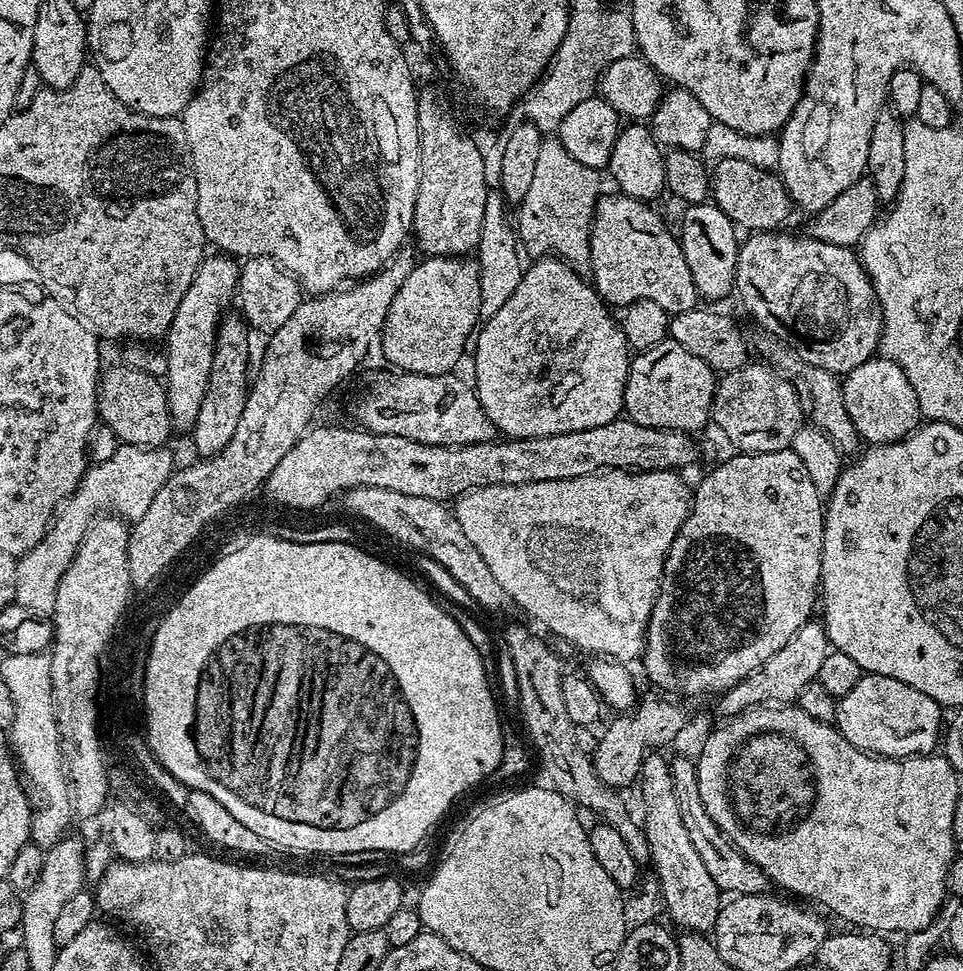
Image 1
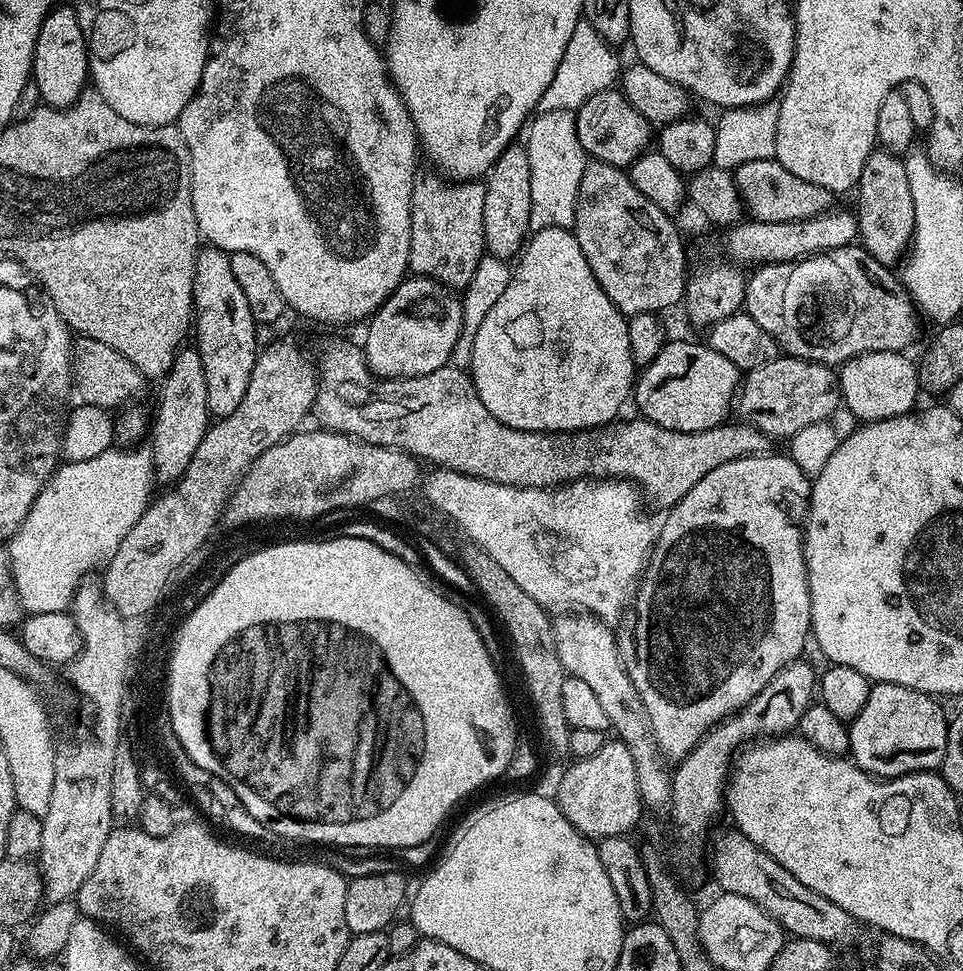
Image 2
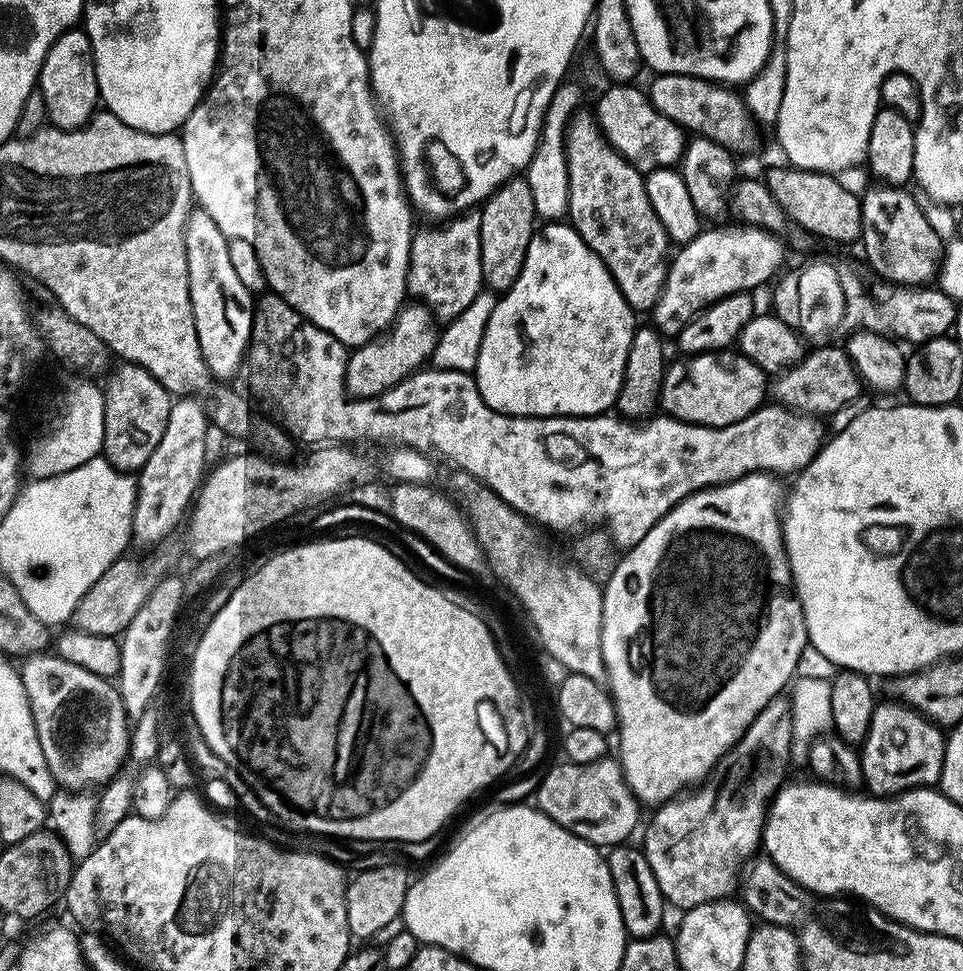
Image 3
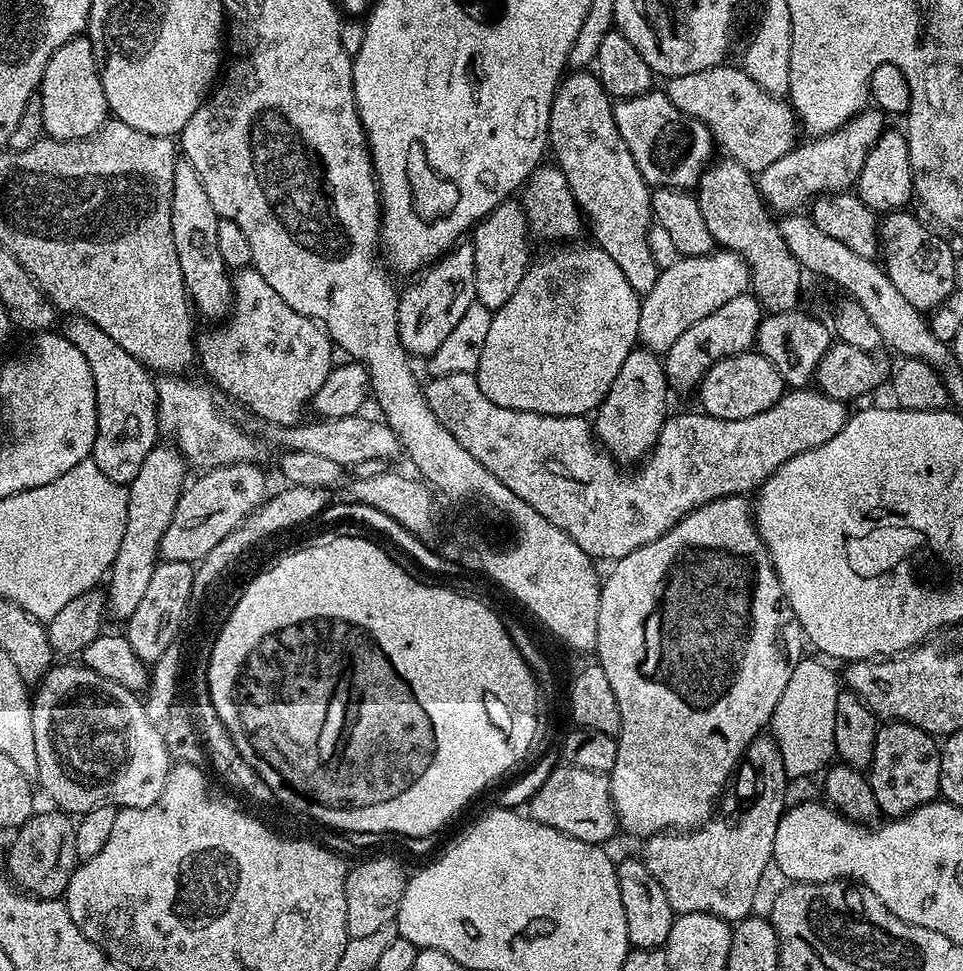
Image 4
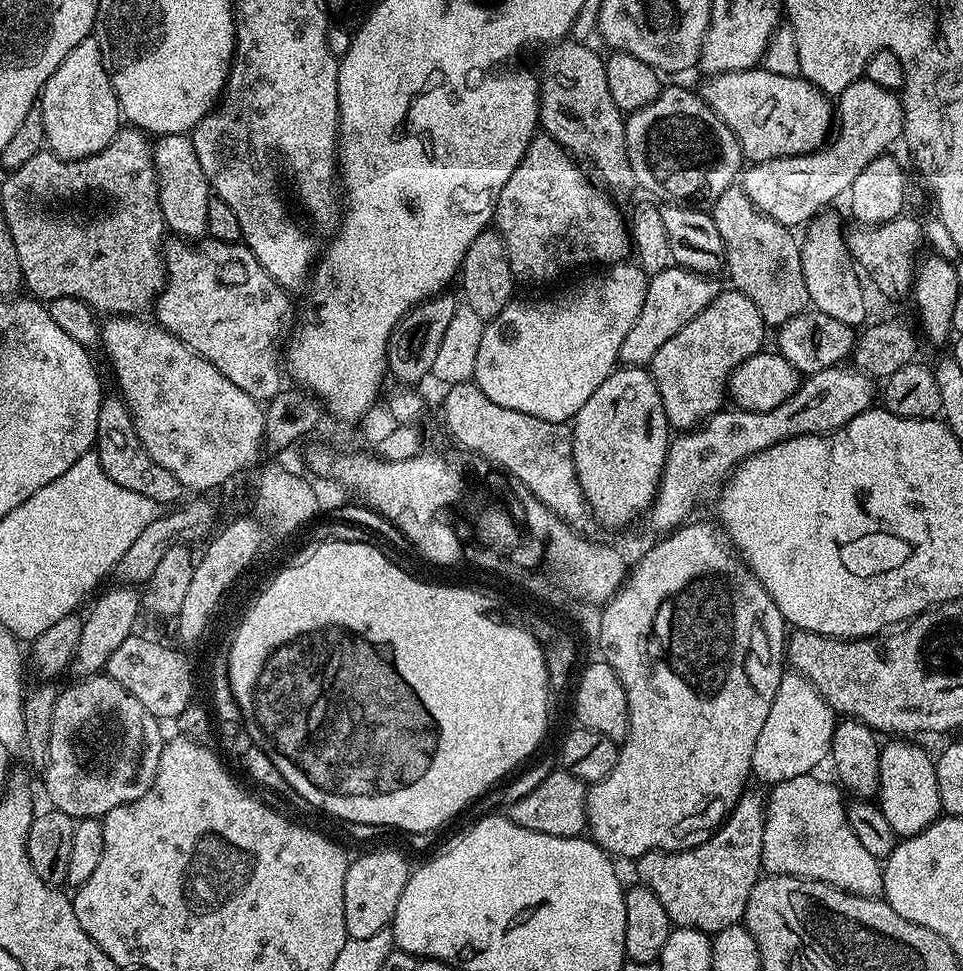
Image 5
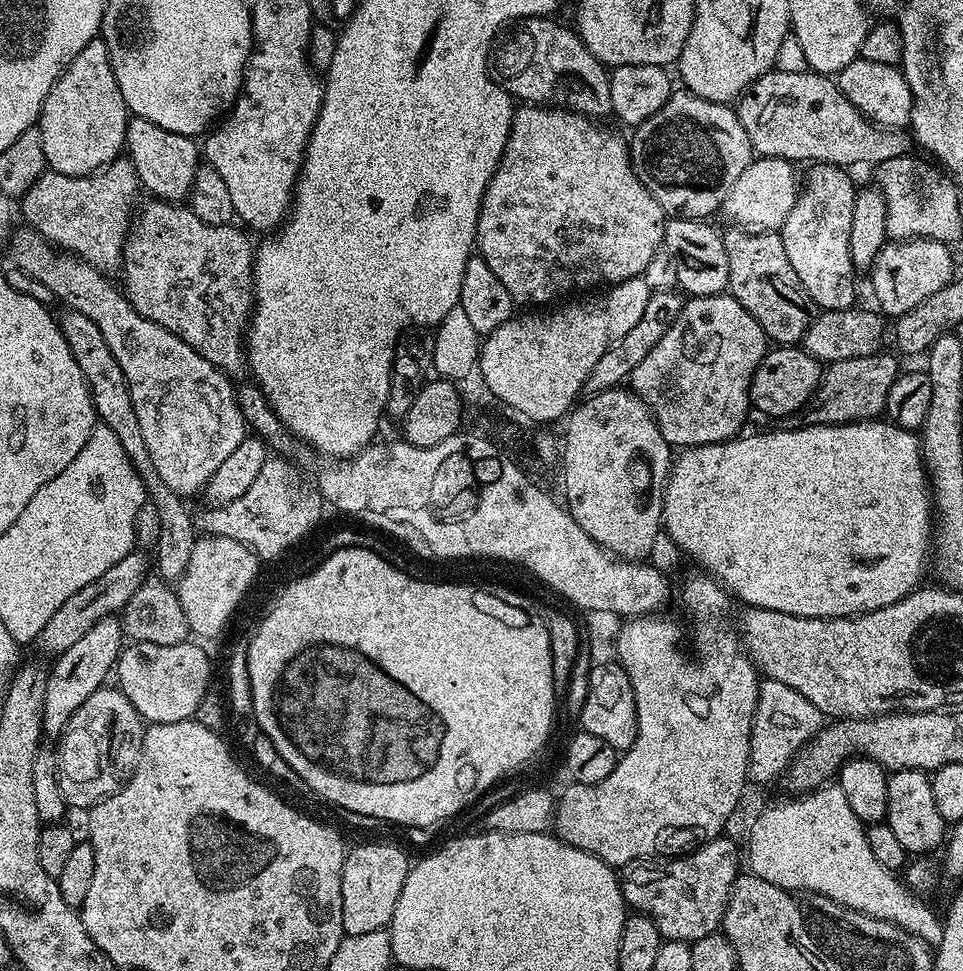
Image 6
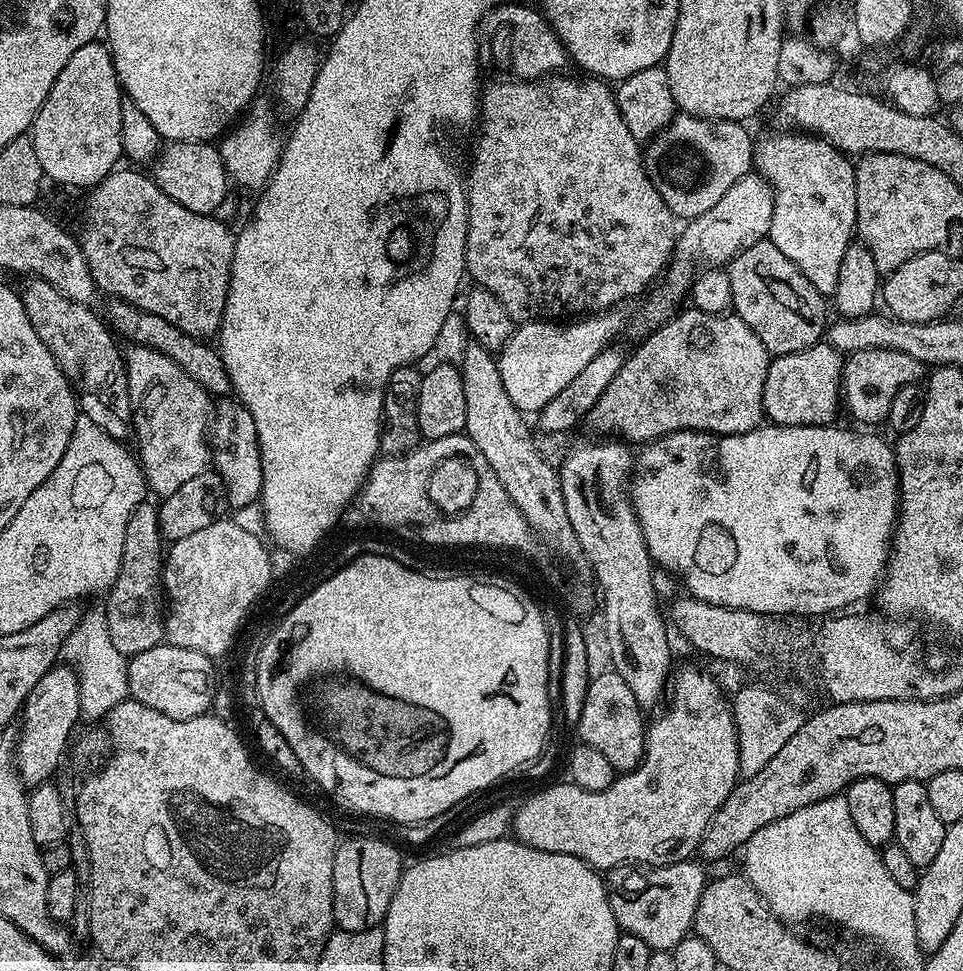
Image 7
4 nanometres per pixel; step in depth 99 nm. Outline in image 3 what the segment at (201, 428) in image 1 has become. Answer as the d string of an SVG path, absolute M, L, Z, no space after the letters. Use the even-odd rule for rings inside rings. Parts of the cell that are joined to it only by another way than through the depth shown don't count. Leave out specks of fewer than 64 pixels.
M198 206L193 207L186 222L186 274L188 275L188 297L194 310L194 330L198 330L198 346L202 346L202 358L213 376L221 382L231 381L236 371L241 371L248 355L248 345L252 342L252 313L254 311L254 293L246 290L238 278L234 266L230 263L228 237L218 230L214 218Z

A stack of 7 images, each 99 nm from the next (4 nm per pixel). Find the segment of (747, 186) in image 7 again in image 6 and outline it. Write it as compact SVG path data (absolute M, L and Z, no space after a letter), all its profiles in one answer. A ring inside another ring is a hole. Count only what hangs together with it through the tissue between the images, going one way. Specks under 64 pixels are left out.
M774 156L753 159L738 182L730 186L730 194L722 205L723 215L732 219L731 223L745 232L779 232L786 222L790 210L794 210L794 202L802 191L802 184L796 181L796 172L791 163L778 160Z

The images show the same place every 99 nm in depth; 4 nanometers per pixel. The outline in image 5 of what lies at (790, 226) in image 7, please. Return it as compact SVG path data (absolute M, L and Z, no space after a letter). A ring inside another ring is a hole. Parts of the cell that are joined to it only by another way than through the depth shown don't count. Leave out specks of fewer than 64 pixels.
M825 210L812 217L806 231L808 233L804 240L802 236L800 244L800 257L811 307L822 314L830 314L830 318L838 318L838 322L846 322L846 326L854 330L859 329L869 319L868 304L864 301L864 288L860 285L861 273L848 252L845 225L840 225L832 210Z

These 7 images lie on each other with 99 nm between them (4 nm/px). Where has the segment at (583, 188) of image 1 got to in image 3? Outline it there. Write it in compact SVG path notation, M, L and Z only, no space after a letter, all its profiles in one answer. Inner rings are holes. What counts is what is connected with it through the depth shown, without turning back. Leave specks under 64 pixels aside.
M571 82L561 84L560 89L550 98L548 109L544 112L544 125L540 131L540 141L534 150L534 158L526 169L526 179L530 194L534 194L534 210L544 222L560 222L568 215L570 198L570 178L568 177L568 158L566 156L566 138L568 123L576 115L580 104L580 88Z

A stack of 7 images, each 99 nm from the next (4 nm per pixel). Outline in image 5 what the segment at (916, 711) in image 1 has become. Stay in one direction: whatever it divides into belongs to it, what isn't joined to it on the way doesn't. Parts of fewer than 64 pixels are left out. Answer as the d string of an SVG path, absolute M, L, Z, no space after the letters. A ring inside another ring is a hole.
M892 738L889 741L889 744L887 741L881 747L878 762L880 809L882 814L886 814L886 822L890 822L890 830L894 830L896 837L907 838L914 834L922 834L922 830L926 830L942 815L933 753L919 748L916 742L908 738Z

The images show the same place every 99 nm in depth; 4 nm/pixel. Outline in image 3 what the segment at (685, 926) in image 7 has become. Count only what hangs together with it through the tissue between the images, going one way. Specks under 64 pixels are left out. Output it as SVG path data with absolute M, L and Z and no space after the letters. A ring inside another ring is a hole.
M781 694L774 697L770 703L756 718L754 722L750 722L750 726L746 730L746 734L742 734L742 738L734 747L718 761L712 773L705 780L700 781L691 790L685 790L679 796L675 796L673 800L668 800L664 804L659 805L655 809L656 812L643 825L644 828L644 844L642 843L642 851L646 862L650 862L650 870L654 870L654 878L658 878L658 890L662 890L665 901L669 905L672 904L679 910L687 910L694 906L702 906L706 902L714 902L715 900L727 900L737 891L741 875L746 865L757 855L758 849L762 844L764 835L764 820L768 817L768 805L772 802L777 789L785 781L788 772L788 764L792 760L792 702L787 695Z

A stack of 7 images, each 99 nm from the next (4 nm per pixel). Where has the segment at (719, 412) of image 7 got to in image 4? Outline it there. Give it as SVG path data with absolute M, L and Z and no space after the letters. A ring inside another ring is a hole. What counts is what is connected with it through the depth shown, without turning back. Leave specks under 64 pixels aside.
M745 294L730 298L730 302L718 306L714 314L706 314L702 322L694 322L686 334L670 346L663 357L664 373L668 376L669 385L680 392L688 392L699 385L700 380L722 358L736 356L739 352L749 351L756 343L756 331L762 319L762 305L755 295Z

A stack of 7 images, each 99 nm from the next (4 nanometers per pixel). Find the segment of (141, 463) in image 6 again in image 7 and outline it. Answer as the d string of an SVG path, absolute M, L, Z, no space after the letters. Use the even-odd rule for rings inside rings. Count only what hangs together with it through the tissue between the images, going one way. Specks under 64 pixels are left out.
M32 278L27 283L28 289L20 292L26 316L30 318L38 338L46 342L46 350L54 354L58 366L68 375L69 381L81 393L84 391L97 396L114 415L131 417L128 372L124 369L125 353L122 348L120 352L116 345L117 337L113 329L103 320L104 325L92 313L93 309L89 305L66 298L66 294L62 294L62 290L58 290L49 280Z

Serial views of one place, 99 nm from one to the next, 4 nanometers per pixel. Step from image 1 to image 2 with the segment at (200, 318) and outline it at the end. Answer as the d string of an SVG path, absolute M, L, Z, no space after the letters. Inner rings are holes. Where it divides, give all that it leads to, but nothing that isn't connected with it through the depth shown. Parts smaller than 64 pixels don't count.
M184 346L177 352L171 370L163 377L164 389L160 392L160 405L156 408L156 421L150 424L150 447L157 481L171 486L183 476L198 442L210 427L210 413L206 402L206 374L202 370L202 358L195 347Z

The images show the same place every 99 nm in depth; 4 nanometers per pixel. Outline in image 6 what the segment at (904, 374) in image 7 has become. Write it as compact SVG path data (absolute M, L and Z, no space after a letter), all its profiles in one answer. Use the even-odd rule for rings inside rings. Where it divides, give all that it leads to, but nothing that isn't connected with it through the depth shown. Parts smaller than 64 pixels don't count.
M877 354L862 358L846 358L823 369L820 385L803 409L804 424L856 424L860 420L879 417L886 406L886 394L898 375L897 357Z

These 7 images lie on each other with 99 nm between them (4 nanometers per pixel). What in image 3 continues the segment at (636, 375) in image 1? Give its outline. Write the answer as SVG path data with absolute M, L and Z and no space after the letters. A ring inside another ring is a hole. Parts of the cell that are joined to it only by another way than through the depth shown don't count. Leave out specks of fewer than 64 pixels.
M738 350L697 352L684 360L671 361L665 367L658 397L665 416L702 426L730 426L730 422L742 422L757 412L765 403L764 395L769 395L770 380L764 369Z

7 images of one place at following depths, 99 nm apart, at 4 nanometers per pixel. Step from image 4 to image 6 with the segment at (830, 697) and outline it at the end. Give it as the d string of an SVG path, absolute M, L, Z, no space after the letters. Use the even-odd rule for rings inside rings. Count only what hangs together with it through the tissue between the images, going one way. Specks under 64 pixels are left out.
M761 679L750 734L749 781L753 785L768 784L775 776L776 779L783 777L797 752L816 736L821 727L822 717L814 702L806 702L798 690L790 690L790 686L782 682Z

